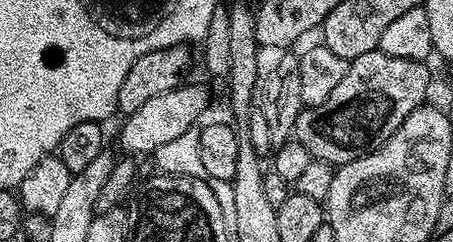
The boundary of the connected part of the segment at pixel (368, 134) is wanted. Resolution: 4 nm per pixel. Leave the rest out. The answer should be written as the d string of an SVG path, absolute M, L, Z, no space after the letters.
M378 49L352 59L347 76L339 80L335 92L331 92L331 96L327 96L321 106L308 107L297 117L295 141L303 144L314 159L332 164L350 162L379 149L396 132L399 124L403 124L403 120L407 120L407 116L411 116L411 112L415 112L415 108L419 108L428 99L425 98L429 94L427 67L425 62L399 60L399 56L387 56Z

